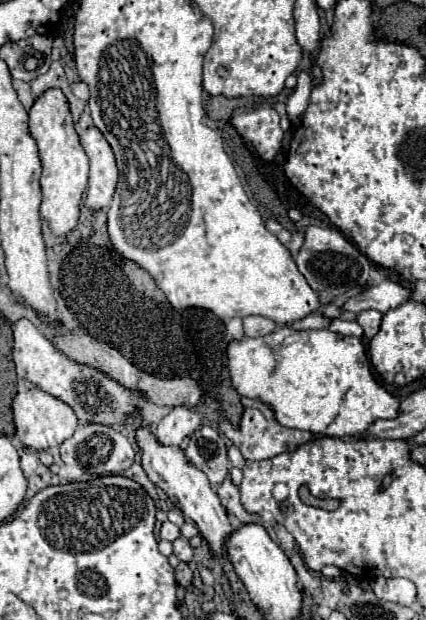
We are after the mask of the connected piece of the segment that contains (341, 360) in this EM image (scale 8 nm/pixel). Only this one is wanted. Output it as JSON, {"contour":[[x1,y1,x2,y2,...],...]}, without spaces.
{"contour":[[281,327,265,337,243,337,239,341,231,341,227,359,237,393,269,405,283,427,311,431,321,437,365,439,373,421,393,419,399,415,401,403,375,379,361,337,345,337,329,329,295,331,291,327]]}

